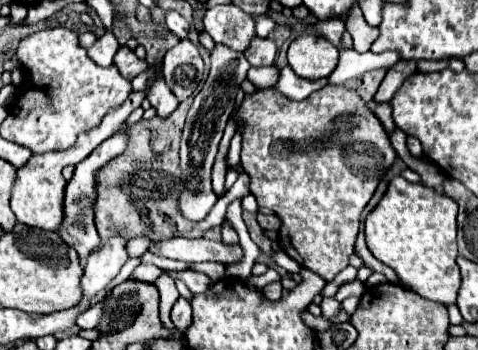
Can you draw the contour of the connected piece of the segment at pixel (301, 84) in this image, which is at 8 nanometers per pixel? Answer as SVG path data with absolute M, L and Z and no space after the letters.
M286 65L280 73L280 79L278 79L278 91L284 93L286 97L290 99L296 99L296 101L302 101L306 99L310 93L322 89L328 85L328 79L320 79L320 81L308 81L308 79L300 79L298 75L292 73L292 69Z

